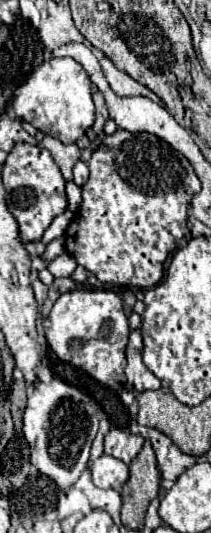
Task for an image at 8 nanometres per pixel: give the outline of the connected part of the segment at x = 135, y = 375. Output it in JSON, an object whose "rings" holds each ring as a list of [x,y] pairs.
{"rings":[[[140,330],[130,332],[128,346],[126,346],[126,358],[128,358],[128,364],[126,364],[124,372],[126,372],[128,384],[136,392],[142,392],[142,390],[148,390],[148,388],[152,388],[152,390],[160,388],[160,380],[142,362],[142,336],[140,336]]]}

